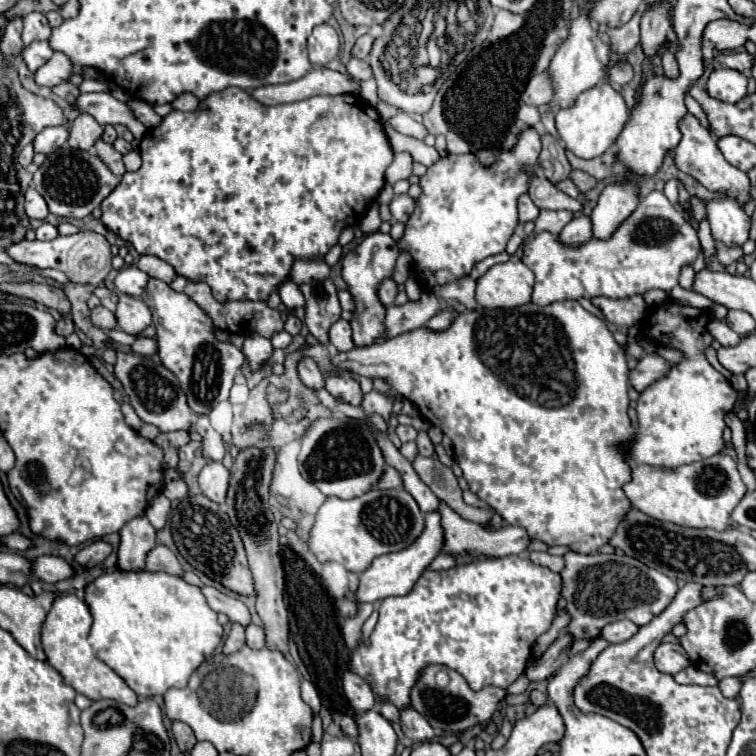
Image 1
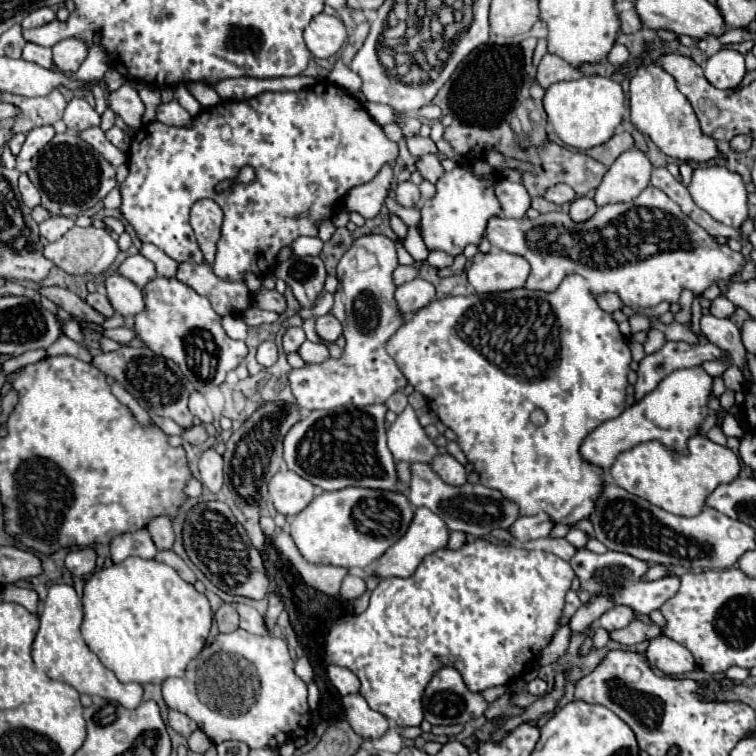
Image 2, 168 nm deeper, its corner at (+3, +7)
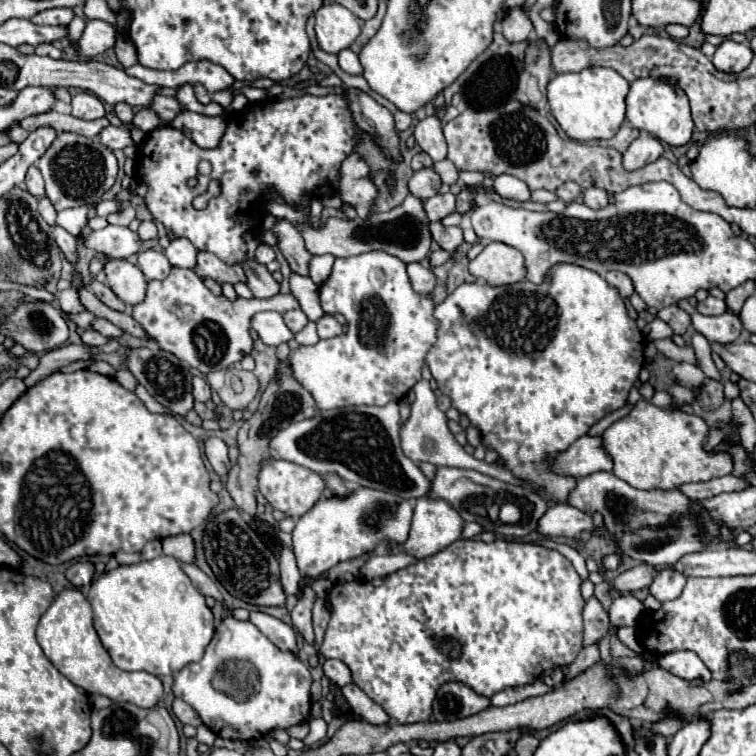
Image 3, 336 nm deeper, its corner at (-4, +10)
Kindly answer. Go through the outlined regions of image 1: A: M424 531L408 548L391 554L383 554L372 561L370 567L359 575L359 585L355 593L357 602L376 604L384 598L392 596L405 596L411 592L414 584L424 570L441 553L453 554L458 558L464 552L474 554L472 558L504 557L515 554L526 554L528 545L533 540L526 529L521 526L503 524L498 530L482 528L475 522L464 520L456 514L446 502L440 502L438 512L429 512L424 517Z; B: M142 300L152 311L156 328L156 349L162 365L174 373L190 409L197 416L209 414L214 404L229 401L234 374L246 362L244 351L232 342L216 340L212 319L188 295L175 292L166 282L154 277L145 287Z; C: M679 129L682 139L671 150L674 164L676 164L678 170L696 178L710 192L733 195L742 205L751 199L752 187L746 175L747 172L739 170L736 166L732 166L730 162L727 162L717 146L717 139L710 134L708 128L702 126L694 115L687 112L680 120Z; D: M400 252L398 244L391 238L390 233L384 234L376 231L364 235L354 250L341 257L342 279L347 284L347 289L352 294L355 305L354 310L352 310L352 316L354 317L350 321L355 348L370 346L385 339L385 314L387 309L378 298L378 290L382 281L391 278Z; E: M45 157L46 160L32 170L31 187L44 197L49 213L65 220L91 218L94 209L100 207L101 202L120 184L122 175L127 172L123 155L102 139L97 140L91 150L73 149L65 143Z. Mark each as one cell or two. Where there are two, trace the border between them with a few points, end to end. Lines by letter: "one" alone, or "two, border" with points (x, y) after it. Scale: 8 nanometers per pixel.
A: two, border (438, 511), (439, 521), (443, 530), (442, 552)
B: one
C: one
D: one
E: two, border (93, 149), (94, 153), (120, 177)

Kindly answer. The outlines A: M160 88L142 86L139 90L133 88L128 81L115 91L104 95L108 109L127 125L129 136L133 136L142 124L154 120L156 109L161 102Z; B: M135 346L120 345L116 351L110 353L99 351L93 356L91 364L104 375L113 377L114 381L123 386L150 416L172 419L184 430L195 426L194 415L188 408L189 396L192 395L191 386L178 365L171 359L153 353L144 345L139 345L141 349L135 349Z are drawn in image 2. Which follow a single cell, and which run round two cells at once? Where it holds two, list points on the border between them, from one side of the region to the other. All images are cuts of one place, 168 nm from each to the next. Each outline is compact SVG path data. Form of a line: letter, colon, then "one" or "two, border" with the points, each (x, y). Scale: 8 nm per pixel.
A: two, border (137, 90), (138, 97), (144, 106), (142, 123)
B: one

